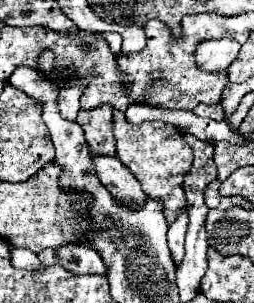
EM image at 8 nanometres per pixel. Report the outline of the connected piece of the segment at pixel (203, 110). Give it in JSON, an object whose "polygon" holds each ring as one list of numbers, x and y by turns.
{"polygon":[[215,103,215,105,197,105,195,109,193,109,193,113,195,115,199,115,199,117,207,117,207,119,213,119,213,121,223,121,225,119,225,109,223,109,223,105,221,103]]}

